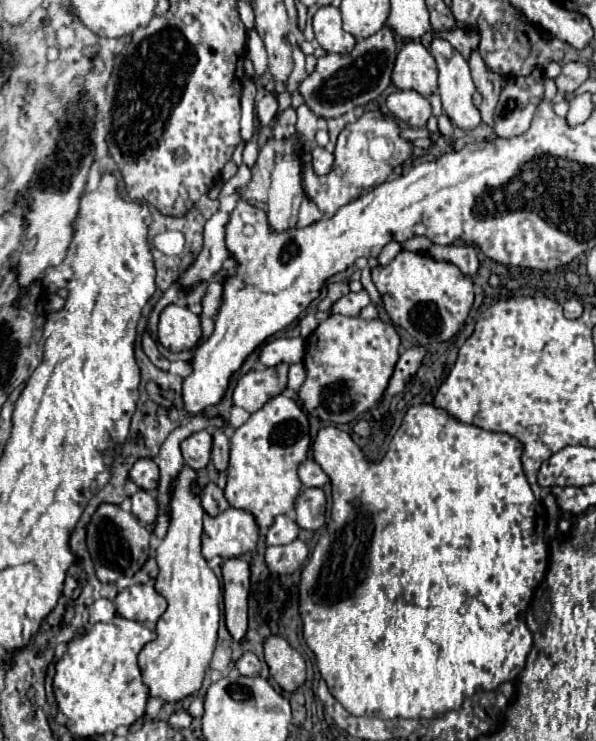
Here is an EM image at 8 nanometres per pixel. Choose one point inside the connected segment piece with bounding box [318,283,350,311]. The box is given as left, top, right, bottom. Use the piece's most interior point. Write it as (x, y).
(334, 291)

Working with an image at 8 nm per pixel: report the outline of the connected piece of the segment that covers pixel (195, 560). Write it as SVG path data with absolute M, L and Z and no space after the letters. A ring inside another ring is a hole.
M184 465L178 473L178 485L172 497L170 527L156 551L160 567L156 591L168 601L168 607L156 623L156 639L138 653L142 681L148 685L150 697L160 697L164 703L178 703L200 691L220 625L220 583L200 553L204 511L200 497L190 491L190 483L194 481L196 473Z

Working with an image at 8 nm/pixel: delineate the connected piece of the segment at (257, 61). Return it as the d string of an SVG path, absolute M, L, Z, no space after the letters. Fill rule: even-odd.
M254 29L248 31L246 49L248 49L248 57L254 63L254 77L252 77L252 81L258 83L260 77L264 75L264 71L266 71L266 49L264 49L264 43L260 41L260 37L258 37L258 33Z

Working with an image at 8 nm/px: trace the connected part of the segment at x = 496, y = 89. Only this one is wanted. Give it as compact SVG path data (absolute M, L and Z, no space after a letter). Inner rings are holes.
M472 49L470 57L468 57L468 63L470 63L474 85L482 95L482 105L478 107L480 115L482 115L482 121L488 123L488 125L494 125L492 123L492 113L494 113L494 107L496 107L498 95L500 95L502 87L506 85L506 79L500 73L494 73L486 67L478 49Z

